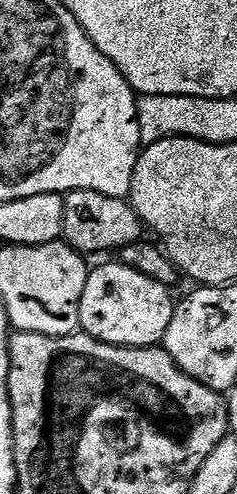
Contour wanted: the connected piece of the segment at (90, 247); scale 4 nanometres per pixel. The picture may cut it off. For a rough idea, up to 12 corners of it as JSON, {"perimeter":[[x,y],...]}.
{"perimeter":[[64,195],[64,241],[86,256],[142,241],[126,199]]}

